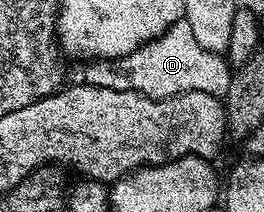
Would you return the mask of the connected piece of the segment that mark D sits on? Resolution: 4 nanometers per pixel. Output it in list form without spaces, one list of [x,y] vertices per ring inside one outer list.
[[[184,18],[171,25],[171,29],[167,29],[159,38],[142,45],[139,50],[121,59],[99,59],[86,67],[89,68],[83,75],[84,82],[99,89],[137,91],[153,99],[166,99],[189,90],[223,97],[229,92],[231,78],[229,63],[218,52],[203,49],[203,45],[195,41],[195,33]]]

